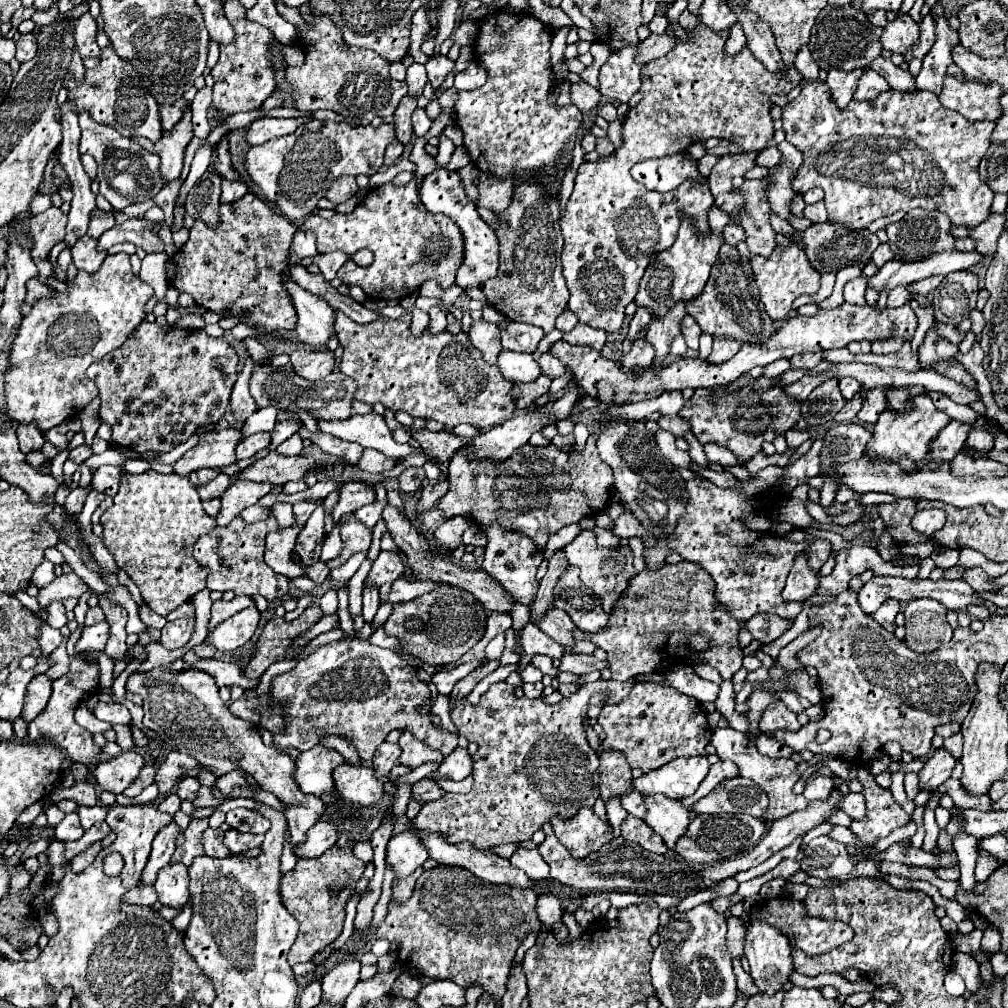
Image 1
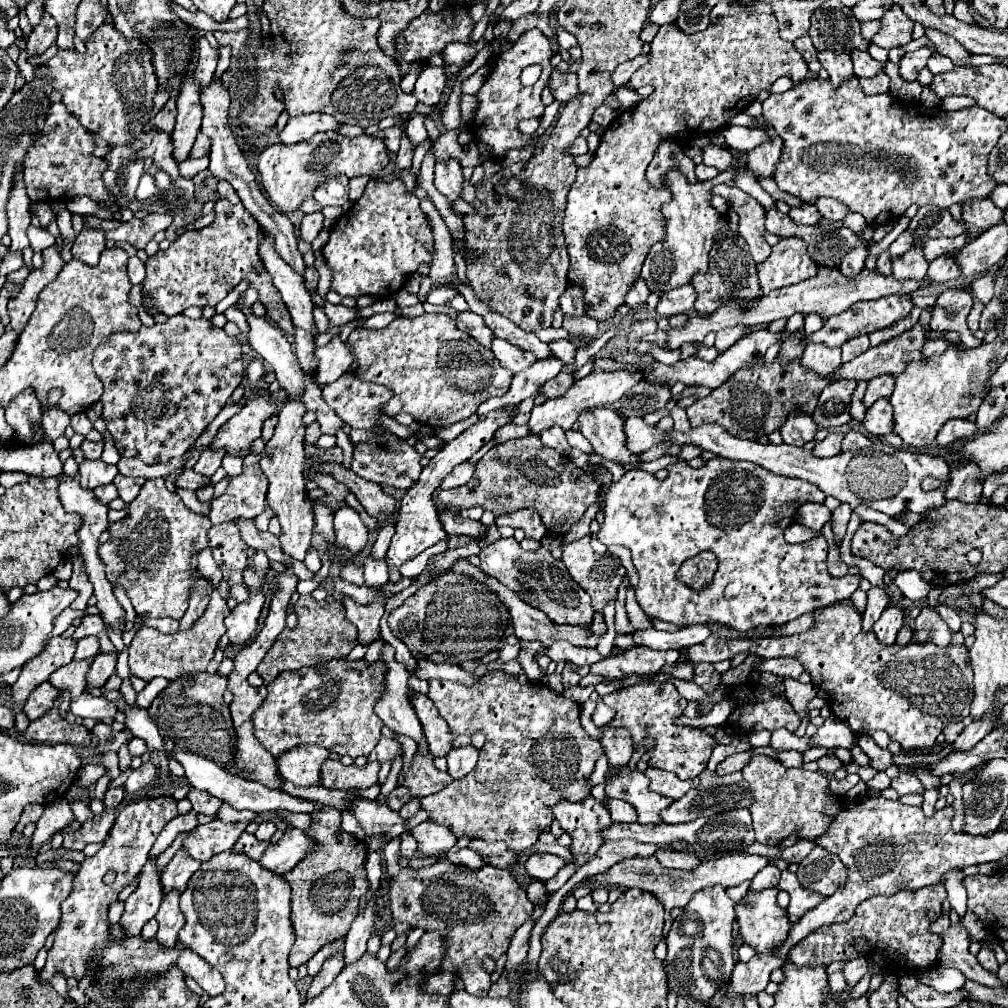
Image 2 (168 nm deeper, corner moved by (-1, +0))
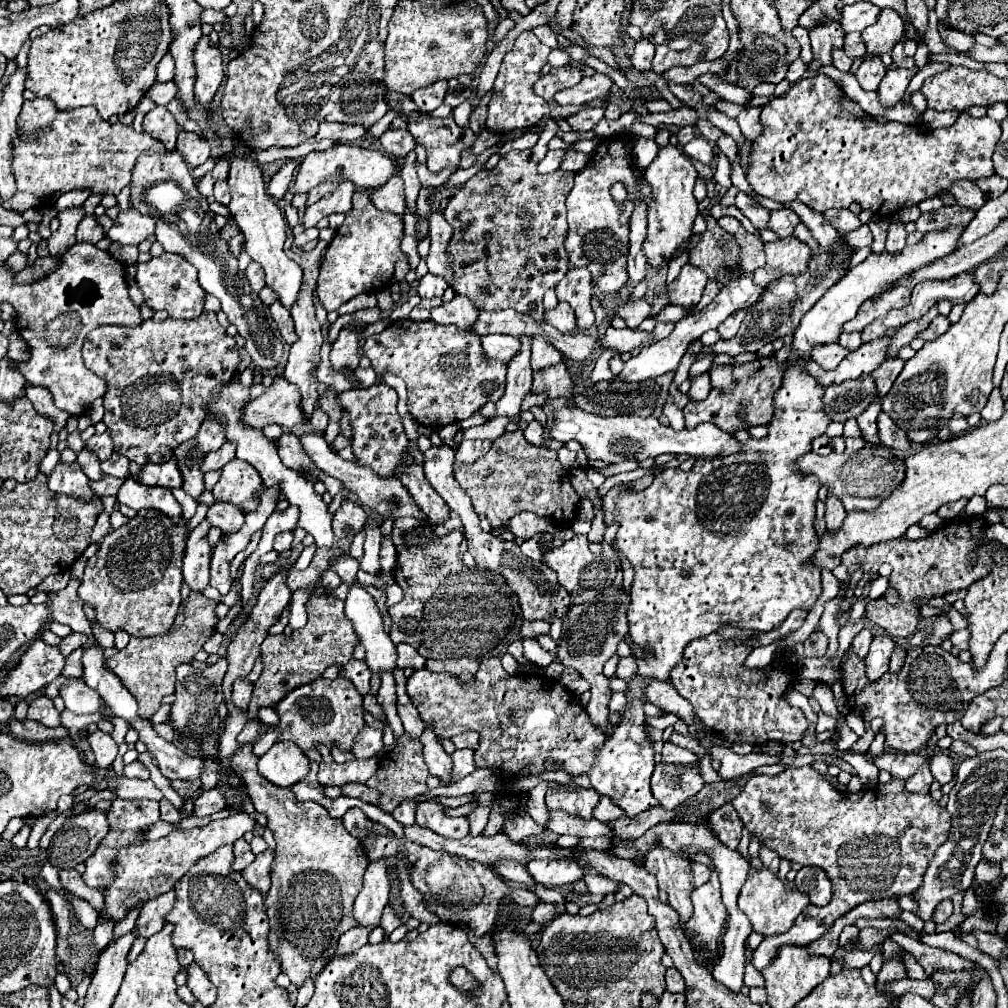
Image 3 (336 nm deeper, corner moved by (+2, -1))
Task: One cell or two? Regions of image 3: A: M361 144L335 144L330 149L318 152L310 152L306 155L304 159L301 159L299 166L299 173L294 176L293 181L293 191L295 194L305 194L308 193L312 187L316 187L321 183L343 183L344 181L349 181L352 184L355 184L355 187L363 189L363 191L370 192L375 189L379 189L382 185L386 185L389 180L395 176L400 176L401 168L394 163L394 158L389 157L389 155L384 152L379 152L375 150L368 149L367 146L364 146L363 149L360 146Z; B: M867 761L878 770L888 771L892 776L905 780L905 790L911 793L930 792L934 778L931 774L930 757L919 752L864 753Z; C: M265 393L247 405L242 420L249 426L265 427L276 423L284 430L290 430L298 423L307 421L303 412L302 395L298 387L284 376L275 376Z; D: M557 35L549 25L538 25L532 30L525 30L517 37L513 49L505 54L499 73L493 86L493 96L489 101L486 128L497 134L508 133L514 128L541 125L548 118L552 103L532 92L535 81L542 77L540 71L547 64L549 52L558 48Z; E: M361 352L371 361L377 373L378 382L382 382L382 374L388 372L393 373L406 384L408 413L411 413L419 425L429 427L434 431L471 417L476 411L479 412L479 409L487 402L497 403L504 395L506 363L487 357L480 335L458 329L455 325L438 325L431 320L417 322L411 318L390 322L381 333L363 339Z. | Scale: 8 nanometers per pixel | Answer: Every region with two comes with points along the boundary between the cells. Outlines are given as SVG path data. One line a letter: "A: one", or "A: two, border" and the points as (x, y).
A: one
B: two, border (926, 756), (926, 760), (905, 780)
C: one
D: two, border (532, 29), (532, 32), (552, 49)
E: one

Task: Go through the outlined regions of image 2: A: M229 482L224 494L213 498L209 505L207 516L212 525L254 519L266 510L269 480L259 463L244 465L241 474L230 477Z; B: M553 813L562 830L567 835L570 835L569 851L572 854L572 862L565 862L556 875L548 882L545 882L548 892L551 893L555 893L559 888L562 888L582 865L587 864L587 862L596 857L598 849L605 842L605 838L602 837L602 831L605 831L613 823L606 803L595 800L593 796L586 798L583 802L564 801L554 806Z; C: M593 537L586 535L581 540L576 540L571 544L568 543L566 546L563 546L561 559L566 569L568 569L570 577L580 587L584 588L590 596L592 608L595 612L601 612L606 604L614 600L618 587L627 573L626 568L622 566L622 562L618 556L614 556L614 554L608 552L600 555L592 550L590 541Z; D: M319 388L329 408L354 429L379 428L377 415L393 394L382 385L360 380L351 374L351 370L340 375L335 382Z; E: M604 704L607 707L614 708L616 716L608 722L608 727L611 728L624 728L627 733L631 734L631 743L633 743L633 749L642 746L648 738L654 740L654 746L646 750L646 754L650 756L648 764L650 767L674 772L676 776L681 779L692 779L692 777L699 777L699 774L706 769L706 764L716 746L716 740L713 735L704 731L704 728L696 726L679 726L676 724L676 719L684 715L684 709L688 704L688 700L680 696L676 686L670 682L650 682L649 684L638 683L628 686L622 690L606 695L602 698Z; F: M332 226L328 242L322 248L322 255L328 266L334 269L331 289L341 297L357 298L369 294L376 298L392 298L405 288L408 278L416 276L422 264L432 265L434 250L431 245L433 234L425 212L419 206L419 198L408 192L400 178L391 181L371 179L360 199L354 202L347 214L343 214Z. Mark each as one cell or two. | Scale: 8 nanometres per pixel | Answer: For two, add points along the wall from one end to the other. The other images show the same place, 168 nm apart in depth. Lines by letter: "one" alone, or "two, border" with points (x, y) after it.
A: one
B: one
C: one
D: one
E: one
F: one

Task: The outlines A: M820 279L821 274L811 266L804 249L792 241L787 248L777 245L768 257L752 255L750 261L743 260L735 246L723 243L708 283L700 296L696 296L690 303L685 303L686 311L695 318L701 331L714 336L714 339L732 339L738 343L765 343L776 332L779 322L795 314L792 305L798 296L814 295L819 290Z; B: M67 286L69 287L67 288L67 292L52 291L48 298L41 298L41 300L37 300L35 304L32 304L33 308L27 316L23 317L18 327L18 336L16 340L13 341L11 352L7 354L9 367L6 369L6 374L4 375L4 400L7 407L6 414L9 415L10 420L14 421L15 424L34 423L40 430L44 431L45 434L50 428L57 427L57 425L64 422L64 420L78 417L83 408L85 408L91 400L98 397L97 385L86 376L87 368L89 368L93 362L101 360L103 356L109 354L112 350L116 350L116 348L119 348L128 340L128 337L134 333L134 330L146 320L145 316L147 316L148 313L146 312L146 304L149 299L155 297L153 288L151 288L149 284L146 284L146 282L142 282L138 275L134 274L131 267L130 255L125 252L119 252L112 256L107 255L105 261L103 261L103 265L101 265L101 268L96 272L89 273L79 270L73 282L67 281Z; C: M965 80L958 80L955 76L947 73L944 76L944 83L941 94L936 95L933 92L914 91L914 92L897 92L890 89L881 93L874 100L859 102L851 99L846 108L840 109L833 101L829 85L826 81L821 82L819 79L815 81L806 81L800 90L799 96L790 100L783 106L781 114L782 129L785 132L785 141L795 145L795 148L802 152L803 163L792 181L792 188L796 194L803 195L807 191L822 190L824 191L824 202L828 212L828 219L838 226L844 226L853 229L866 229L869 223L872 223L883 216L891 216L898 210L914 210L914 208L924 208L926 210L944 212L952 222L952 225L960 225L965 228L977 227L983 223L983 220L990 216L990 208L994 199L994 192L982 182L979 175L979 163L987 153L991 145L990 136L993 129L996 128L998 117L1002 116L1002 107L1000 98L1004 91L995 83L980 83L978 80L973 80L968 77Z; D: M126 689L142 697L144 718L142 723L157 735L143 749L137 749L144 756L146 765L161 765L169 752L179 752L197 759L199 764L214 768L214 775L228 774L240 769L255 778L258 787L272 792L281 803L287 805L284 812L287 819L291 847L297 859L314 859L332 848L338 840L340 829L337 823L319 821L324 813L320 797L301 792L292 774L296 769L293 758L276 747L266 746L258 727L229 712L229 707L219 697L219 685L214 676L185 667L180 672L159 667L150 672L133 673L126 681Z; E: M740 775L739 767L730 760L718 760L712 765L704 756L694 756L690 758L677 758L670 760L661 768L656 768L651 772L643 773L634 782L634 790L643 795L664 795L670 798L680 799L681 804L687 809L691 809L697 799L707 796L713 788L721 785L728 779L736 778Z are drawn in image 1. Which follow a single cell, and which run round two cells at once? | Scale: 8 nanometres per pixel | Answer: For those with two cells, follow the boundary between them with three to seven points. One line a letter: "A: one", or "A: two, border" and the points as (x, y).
A: two, border (750, 261), (754, 282), (764, 310), (778, 322)
B: one
C: two, border (938, 95), (938, 100), (945, 107), (955, 109), (968, 119), (995, 121)
D: two, border (318, 821), (307, 831), (303, 841), (295, 851)
E: two, border (710, 765), (710, 770), (697, 789), (691, 795), (680, 799)

